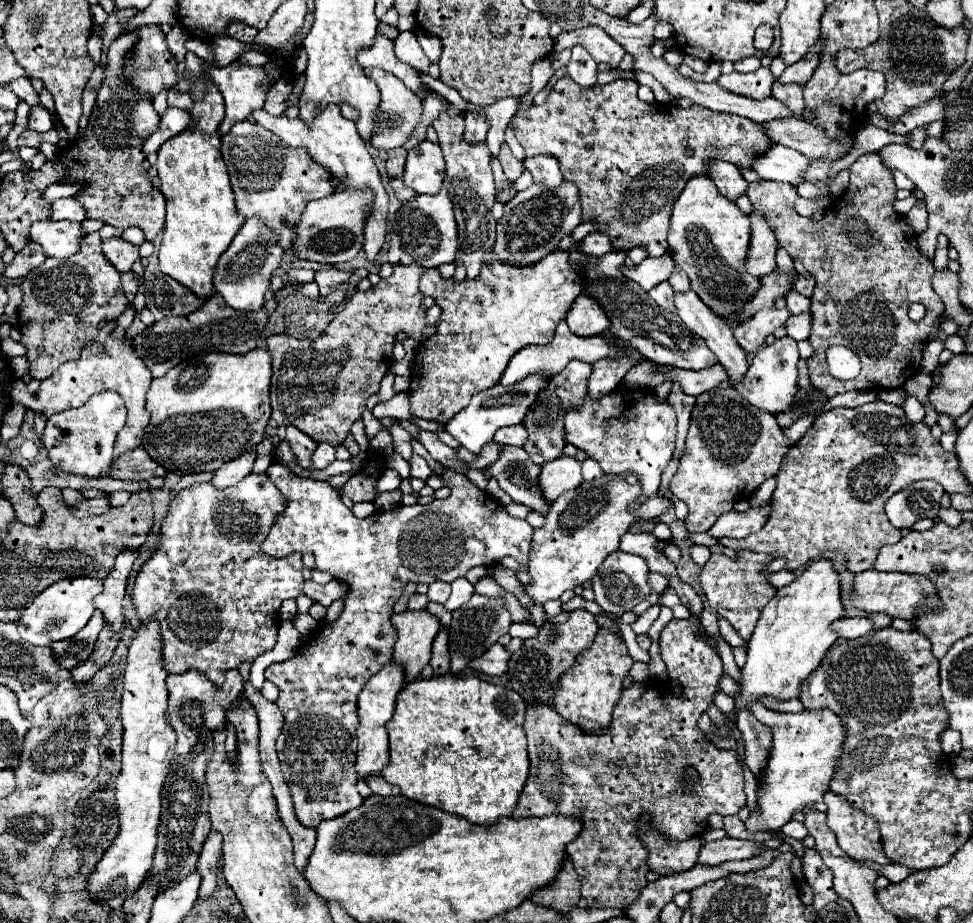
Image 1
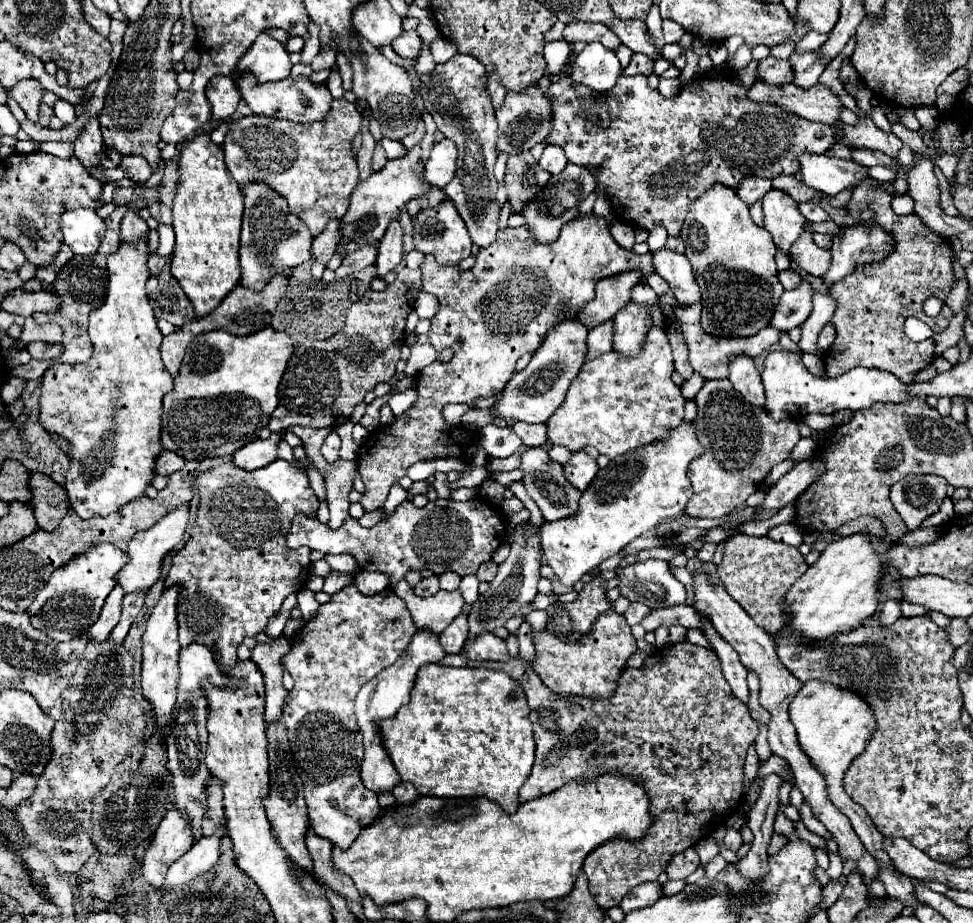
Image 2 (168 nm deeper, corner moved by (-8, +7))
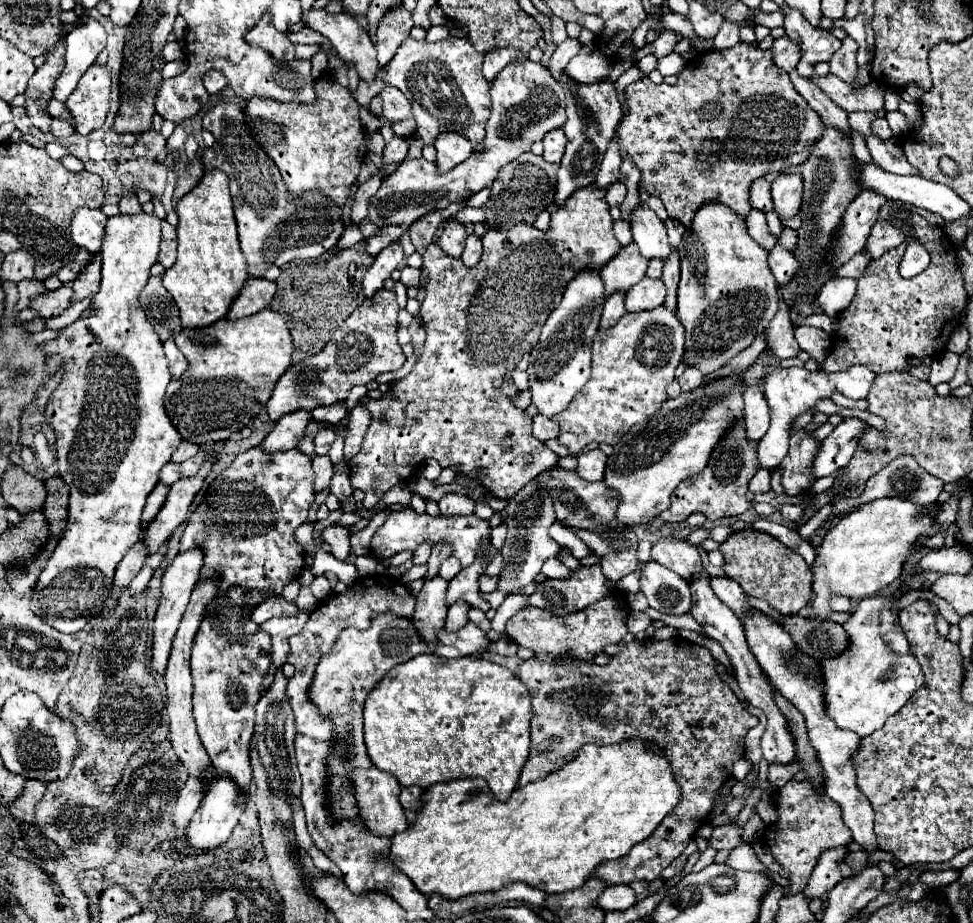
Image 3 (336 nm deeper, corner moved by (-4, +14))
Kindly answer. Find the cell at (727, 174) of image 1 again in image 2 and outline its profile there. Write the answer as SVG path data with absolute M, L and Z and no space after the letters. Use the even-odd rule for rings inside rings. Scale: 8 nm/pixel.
M745 177L737 189L737 195L747 203L753 205L763 199L767 191L771 191L771 181L769 179L759 179L759 177Z

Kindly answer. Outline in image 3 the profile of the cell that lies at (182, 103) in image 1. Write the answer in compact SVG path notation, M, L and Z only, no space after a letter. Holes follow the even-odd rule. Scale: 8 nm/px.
M177 60L177 62L167 62L163 66L163 78L173 78L177 74L181 74L185 70L185 62L183 60Z

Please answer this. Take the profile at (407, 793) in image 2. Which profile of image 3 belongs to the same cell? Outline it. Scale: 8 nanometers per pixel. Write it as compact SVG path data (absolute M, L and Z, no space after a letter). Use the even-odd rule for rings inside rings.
M409 786L409 788L401 788L401 806L407 810L417 810L421 804L421 794L423 790L419 786Z

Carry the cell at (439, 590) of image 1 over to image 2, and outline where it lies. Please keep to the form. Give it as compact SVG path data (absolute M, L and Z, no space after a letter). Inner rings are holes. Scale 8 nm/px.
M451 571L441 575L441 589L445 589L445 591L455 591L459 587L459 583L461 583L461 577Z

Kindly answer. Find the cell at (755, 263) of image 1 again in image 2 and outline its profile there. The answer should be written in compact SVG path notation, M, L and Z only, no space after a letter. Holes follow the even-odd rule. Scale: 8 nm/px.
M771 189L763 197L763 213L765 229L771 233L775 245L787 253L805 227L805 217L799 213L799 203L795 203L785 191Z

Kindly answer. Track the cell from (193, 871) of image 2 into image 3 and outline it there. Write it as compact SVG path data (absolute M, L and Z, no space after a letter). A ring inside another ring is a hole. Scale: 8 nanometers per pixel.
M215 778L211 790L207 792L207 798L195 812L195 818L191 818L191 824L187 828L187 844L197 850L215 850L217 846L225 844L235 824L239 822L241 812L245 810L243 806L245 806L245 794L239 794L239 790L235 790L235 786L227 782L227 778Z

